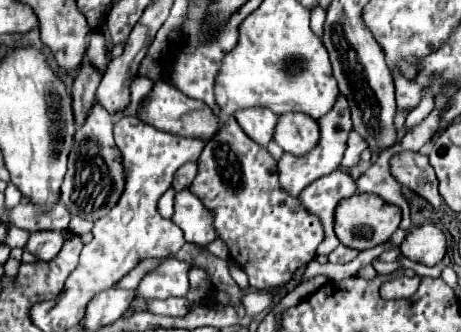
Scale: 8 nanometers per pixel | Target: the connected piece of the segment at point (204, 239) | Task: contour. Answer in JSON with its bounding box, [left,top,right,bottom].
[172,190,218,246]

